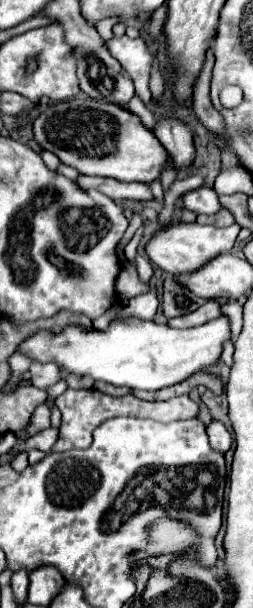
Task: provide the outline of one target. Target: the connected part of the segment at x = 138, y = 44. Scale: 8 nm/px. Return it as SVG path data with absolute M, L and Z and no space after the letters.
M114 36L112 40L107 40L106 45L110 48L110 54L120 62L120 64L132 64L134 62L134 74L132 80L135 92L140 96L144 104L151 102L151 92L149 87L150 68L152 68L152 52L148 50L144 38L128 38L124 36Z

